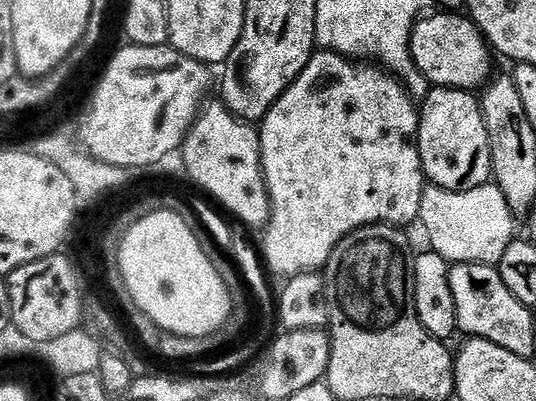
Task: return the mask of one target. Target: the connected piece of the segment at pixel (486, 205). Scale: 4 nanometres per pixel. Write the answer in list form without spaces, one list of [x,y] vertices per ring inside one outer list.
[[[494,182],[468,191],[448,191],[433,184],[427,185],[418,220],[428,232],[431,251],[440,254],[450,264],[499,265],[507,246],[516,238],[515,213],[509,208],[501,188]]]

